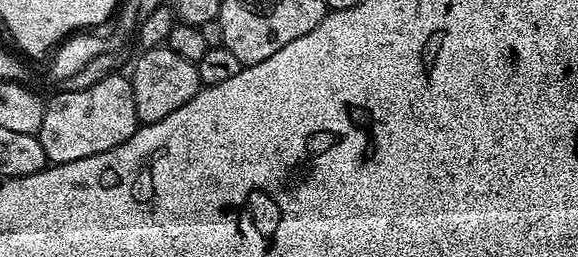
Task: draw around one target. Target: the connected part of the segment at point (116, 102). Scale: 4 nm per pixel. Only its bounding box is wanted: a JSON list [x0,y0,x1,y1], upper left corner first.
[36,72,138,165]

